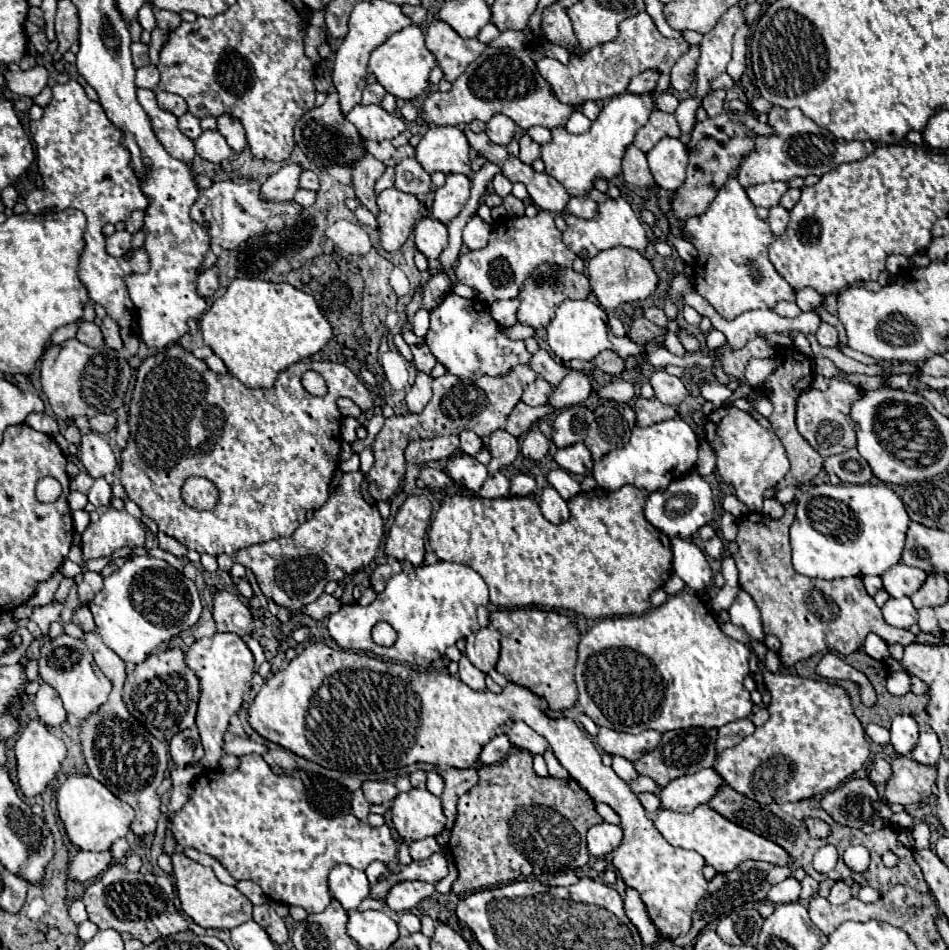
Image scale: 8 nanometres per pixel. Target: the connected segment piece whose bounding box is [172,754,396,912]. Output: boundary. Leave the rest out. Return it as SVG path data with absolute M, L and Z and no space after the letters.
M248 754L240 760L238 770L232 774L206 772L198 778L188 802L172 820L172 832L180 846L196 848L216 858L236 880L256 882L266 898L288 906L300 906L306 912L322 912L330 904L328 874L336 864L362 864L362 870L366 870L374 860L388 864L396 858L396 842L388 824L372 828L352 814L336 818L320 816L308 806L304 784L298 778L274 774L258 754Z

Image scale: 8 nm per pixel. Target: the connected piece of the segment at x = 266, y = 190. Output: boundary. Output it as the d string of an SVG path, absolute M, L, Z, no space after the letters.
M288 164L280 168L274 176L260 184L260 198L272 202L288 202L294 198L298 188L298 176L302 168L298 164Z

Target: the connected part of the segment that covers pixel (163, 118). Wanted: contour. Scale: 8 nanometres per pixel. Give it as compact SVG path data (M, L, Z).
M144 88L137 90L137 98L146 114L150 116L152 128L154 128L158 140L162 142L166 151L182 162L192 162L194 160L194 144L188 136L184 136L180 132L176 116L162 110L156 104L156 96L152 90L144 90Z

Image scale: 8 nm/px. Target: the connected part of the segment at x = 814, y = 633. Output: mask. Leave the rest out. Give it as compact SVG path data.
M786 504L786 514L778 520L750 512L740 520L736 536L738 552L734 554L740 588L746 590L762 614L764 634L780 638L780 660L784 668L792 668L800 660L812 658L816 652L834 652L848 656L862 648L864 638L874 632L886 644L912 644L914 632L900 630L884 622L874 598L868 596L860 578L816 580L800 576L790 562L788 528L794 520L794 504Z

